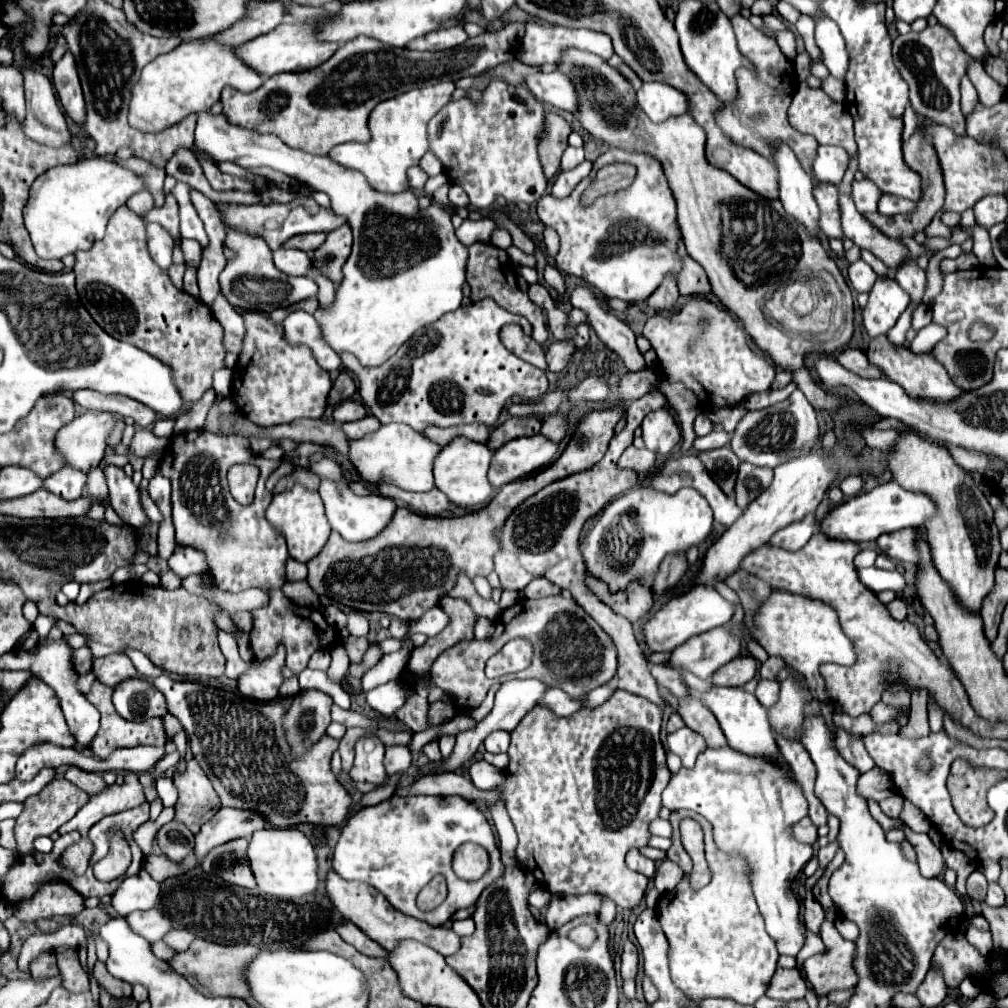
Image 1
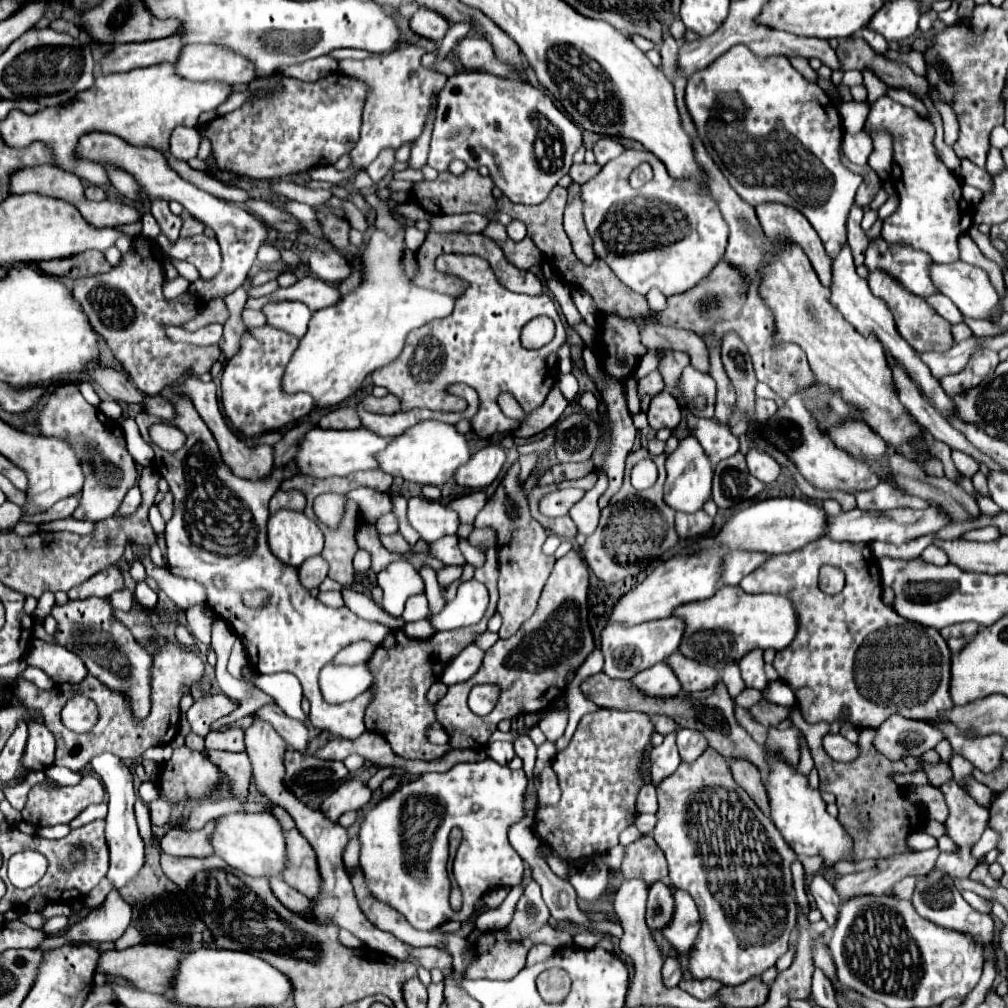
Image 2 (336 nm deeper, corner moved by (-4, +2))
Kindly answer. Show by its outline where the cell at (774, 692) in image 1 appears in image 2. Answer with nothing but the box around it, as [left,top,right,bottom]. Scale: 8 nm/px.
[740,650,768,690]

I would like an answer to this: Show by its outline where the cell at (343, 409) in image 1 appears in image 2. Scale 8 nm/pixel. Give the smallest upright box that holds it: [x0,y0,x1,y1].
[362,394,400,414]

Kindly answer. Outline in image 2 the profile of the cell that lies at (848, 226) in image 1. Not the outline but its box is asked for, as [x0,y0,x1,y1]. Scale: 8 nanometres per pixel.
[930,260,998,318]

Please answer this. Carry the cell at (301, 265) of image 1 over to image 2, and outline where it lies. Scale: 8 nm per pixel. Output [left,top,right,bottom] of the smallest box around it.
[308,250,350,282]

